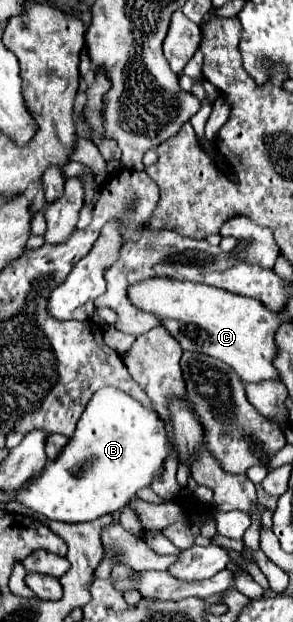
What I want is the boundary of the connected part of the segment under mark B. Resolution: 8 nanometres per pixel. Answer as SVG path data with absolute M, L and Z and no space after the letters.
M117 388L95 392L79 418L75 434L55 462L47 462L39 476L19 488L17 502L57 522L89 522L121 510L137 490L149 486L163 470L167 434L163 420Z

